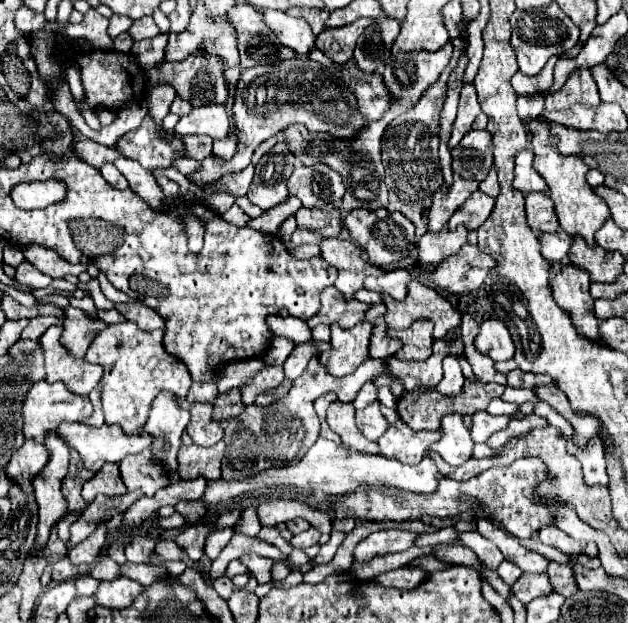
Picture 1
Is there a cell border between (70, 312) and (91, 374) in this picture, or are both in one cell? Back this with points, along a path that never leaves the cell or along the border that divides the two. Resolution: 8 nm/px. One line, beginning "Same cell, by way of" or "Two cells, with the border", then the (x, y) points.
Two cells, with the border (60, 323), (63, 325), (64, 328), (60, 337), (60, 343), (65, 347), (65, 350), (68, 350), (70, 352), (70, 355), (73, 358), (85, 359)

